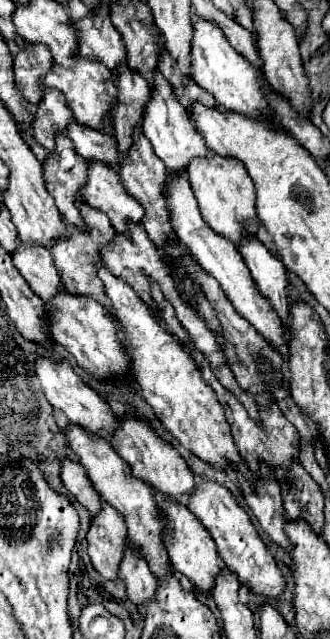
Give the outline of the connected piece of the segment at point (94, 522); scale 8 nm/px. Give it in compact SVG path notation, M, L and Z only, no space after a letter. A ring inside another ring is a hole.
M101 500L101 510L91 518L87 532L87 552L93 568L105 578L119 576L121 550L127 538L127 528L123 516L105 500Z

